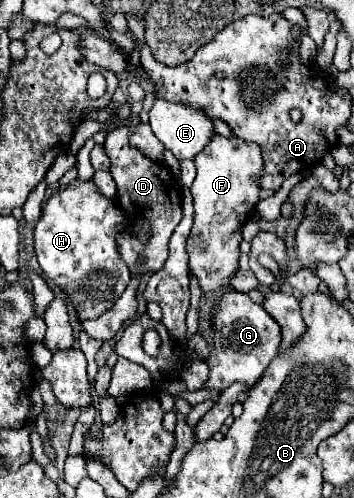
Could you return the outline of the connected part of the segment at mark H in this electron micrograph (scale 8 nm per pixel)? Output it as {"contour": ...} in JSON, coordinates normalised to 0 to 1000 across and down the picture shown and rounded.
{"contour":[[[209,361],[186,378],[158,382],[136,406],[124,410],[119,434],[96,458],[96,502],[107,530],[130,558],[153,562],[175,586],[198,598],[215,631],[226,643],[260,643],[288,635],[299,618],[322,614],[322,602],[356,582],[356,570],[367,566],[367,542],[350,530],[350,522],[333,510],[328,478],[356,466],[356,434],[345,418],[333,414],[328,398],[305,398],[277,386],[266,361]]]}

